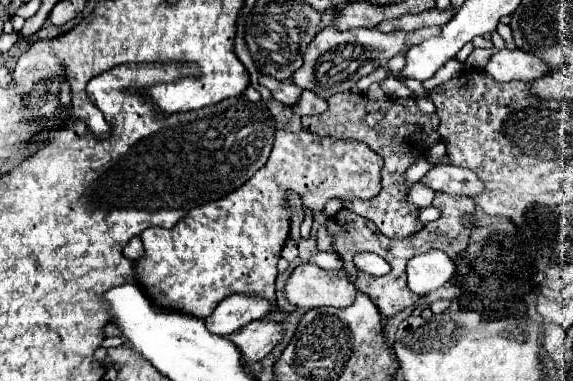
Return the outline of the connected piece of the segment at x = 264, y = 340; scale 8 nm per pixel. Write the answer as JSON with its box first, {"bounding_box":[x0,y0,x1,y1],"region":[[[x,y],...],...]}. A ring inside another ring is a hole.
{"bounding_box":[228,320,282,364],"region":[[[264,320],[250,322],[242,330],[228,336],[228,340],[236,344],[236,348],[240,350],[242,362],[246,364],[262,360],[278,344],[280,338],[282,338],[282,324]]]}

